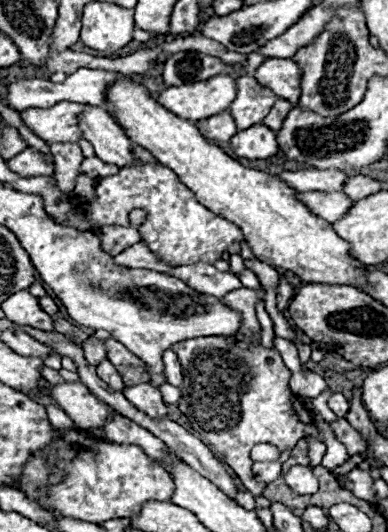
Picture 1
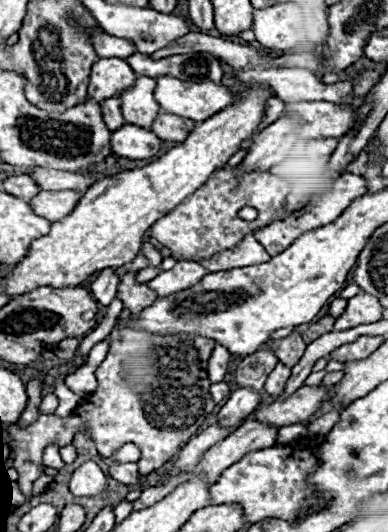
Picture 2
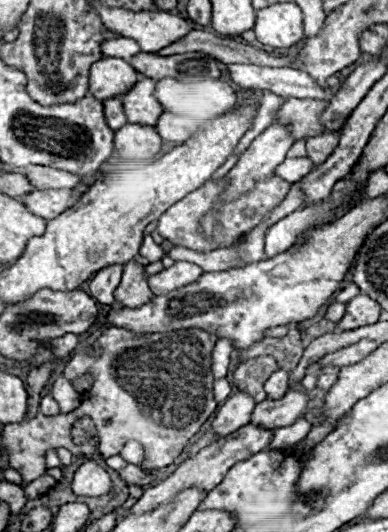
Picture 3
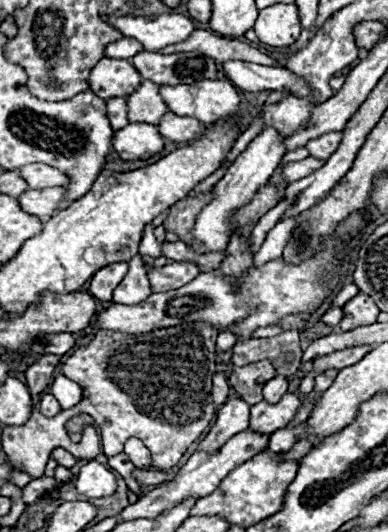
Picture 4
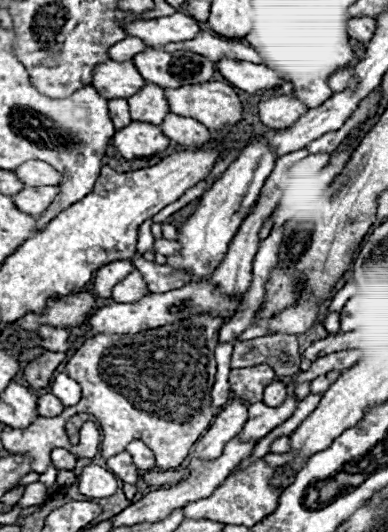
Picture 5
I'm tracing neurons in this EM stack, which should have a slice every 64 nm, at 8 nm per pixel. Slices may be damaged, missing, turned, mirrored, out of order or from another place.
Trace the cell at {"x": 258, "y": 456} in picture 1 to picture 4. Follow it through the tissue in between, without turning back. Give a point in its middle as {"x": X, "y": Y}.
{"x": 141, "y": 457}

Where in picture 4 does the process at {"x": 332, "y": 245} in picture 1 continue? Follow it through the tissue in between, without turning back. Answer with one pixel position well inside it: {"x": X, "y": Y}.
{"x": 105, "y": 227}

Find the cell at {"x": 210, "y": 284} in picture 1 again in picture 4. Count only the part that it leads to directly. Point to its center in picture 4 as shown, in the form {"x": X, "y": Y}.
{"x": 172, "y": 276}

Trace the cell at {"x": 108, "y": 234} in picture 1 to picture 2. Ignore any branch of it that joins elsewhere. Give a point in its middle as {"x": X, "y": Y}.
{"x": 278, "y": 237}

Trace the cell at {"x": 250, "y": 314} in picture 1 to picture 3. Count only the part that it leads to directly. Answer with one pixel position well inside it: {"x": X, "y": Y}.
{"x": 133, "y": 291}

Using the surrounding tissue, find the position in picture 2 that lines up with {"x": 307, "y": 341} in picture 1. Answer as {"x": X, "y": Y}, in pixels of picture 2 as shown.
{"x": 80, "y": 341}

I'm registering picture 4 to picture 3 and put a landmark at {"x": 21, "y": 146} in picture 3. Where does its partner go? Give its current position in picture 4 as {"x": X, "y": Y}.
{"x": 21, "y": 146}

